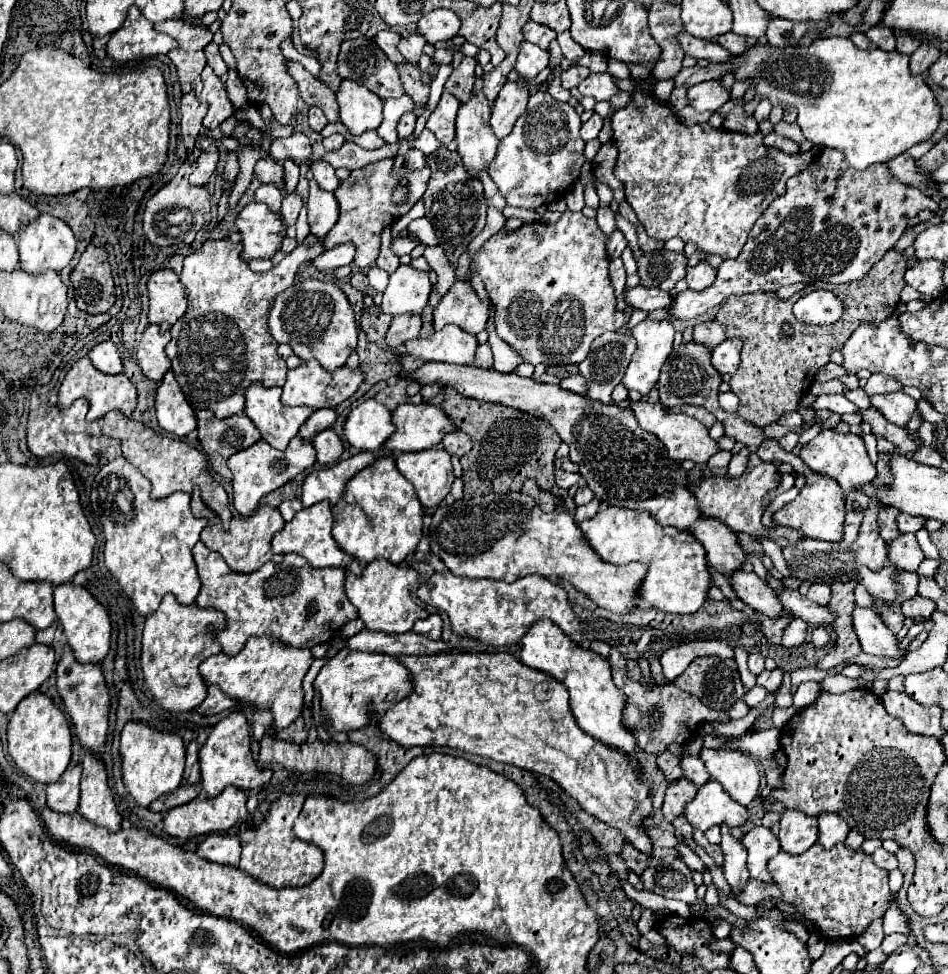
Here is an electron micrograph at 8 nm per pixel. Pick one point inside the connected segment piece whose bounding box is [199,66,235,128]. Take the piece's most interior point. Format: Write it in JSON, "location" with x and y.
{"location":[214,95]}

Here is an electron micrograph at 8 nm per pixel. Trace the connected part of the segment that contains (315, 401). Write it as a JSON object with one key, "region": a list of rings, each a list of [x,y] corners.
{"region":[[[317,360],[301,362],[295,370],[287,372],[287,382],[283,386],[281,402],[285,406],[313,406],[313,408],[335,408],[343,400],[347,400],[363,382],[361,370],[349,370],[347,366],[341,366],[335,372],[327,372],[319,366]]]}

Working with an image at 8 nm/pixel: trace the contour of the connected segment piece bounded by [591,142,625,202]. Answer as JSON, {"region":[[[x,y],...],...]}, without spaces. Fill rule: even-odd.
{"region":[[[605,142],[601,144],[599,152],[595,154],[593,158],[593,176],[595,180],[599,182],[605,182],[613,194],[615,194],[615,200],[621,202],[625,198],[625,190],[623,190],[623,184],[613,176],[613,166],[615,166],[615,160],[617,160],[617,148],[613,142]]]}

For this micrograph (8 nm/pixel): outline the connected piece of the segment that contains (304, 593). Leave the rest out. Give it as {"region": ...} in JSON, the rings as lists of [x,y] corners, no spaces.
{"region":[[[203,542],[195,544],[193,558],[201,580],[195,604],[225,614],[225,628],[215,632],[215,640],[227,656],[239,654],[251,636],[269,636],[289,648],[313,648],[333,638],[343,624],[359,616],[345,596],[343,568],[315,570],[303,556],[285,554],[281,564],[269,562],[253,574],[239,574],[231,572],[221,554],[211,552]]]}

